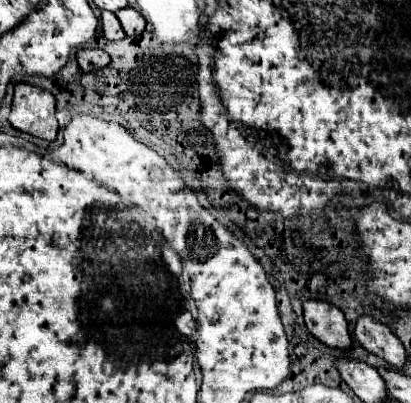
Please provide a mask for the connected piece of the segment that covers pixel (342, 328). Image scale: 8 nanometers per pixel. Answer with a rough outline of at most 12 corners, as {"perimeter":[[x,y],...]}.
{"perimeter":[[324,301],[304,303],[308,331],[332,349],[348,351],[344,313]]}

